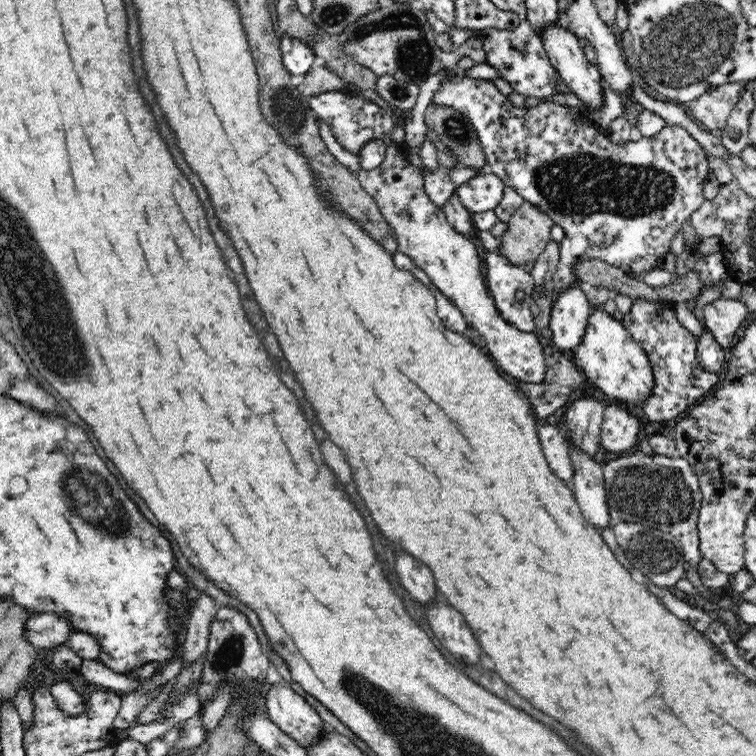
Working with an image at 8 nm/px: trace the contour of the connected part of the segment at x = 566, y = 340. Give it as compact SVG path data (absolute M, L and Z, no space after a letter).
M566 288L558 293L549 322L552 346L571 355L582 340L590 312L590 302L581 288Z

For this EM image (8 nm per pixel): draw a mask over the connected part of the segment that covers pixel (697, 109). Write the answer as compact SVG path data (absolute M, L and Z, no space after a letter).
M741 82L720 84L684 107L706 130L718 133L724 128L736 102L740 100Z

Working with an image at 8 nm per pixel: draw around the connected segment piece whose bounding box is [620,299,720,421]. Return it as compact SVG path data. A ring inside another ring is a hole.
M636 299L630 314L622 317L620 322L628 329L632 339L645 350L652 365L654 390L642 404L642 410L650 421L676 418L690 404L696 404L704 394L708 394L720 380L717 372L706 372L700 368L696 337L677 321L667 306Z

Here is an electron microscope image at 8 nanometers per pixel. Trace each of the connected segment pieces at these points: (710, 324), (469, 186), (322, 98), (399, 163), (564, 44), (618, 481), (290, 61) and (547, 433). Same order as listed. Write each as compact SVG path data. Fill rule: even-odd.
M724 296L706 304L703 312L704 326L724 349L734 342L738 328L746 322L750 314L741 300L726 299Z
M487 170L460 184L455 192L462 204L473 214L493 210L498 206L504 189L502 179Z
M343 91L323 92L308 99L317 118L328 124L341 146L357 156L367 142L382 138L387 132L391 132L394 124L405 126L410 120L409 109L408 113L392 112L391 109L380 108L370 100L364 100L356 94L347 94Z
M399 144L387 146L385 159L372 170L356 172L364 190L372 195L384 219L396 237L401 254L424 270L436 288L446 295L462 312L465 320L481 334L490 356L504 373L511 374L522 383L541 384L547 368L544 349L535 333L522 332L500 317L495 300L488 291L480 272L480 256L476 244L456 232L447 221L445 212L437 207L425 191L423 171L408 161Z
M559 23L546 25L545 29L538 34L543 42L544 49L551 65L556 69L562 80L573 90L572 92L584 103L585 108L598 114L602 103L603 80L598 68L591 63L585 56L582 46L580 46L579 37L572 31L562 27Z
M636 446L630 452L618 454L616 458L609 460L603 466L603 475L609 513L614 524L634 523L643 528L653 527L676 537L683 546L685 560L692 568L698 568L703 558L697 530L703 498L698 475L686 459L656 453L646 455Z
M284 37L281 42L281 57L289 74L305 76L314 62L315 54L312 48L303 40L294 37Z
M542 422L542 426L537 429L543 452L552 468L552 472L562 478L562 480L570 480L571 485L574 471L573 464L568 452L568 441L564 432L557 425L550 425Z

